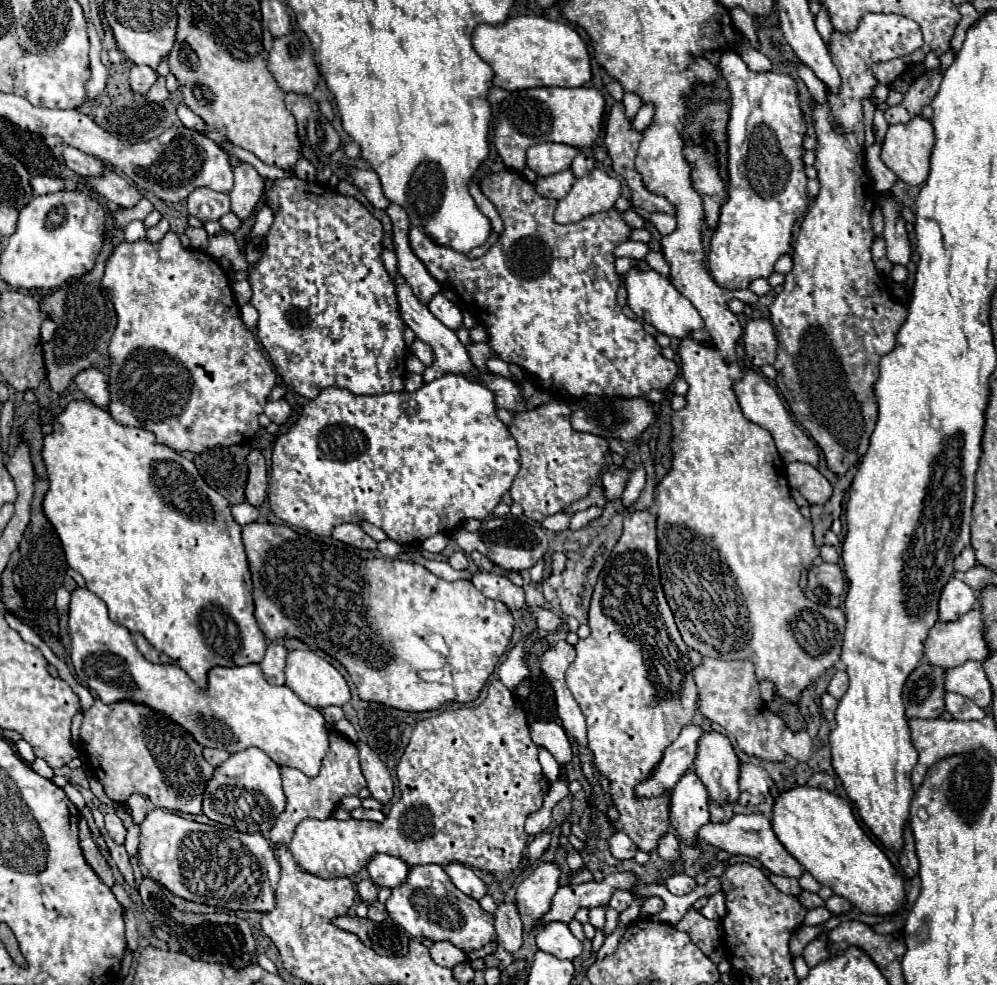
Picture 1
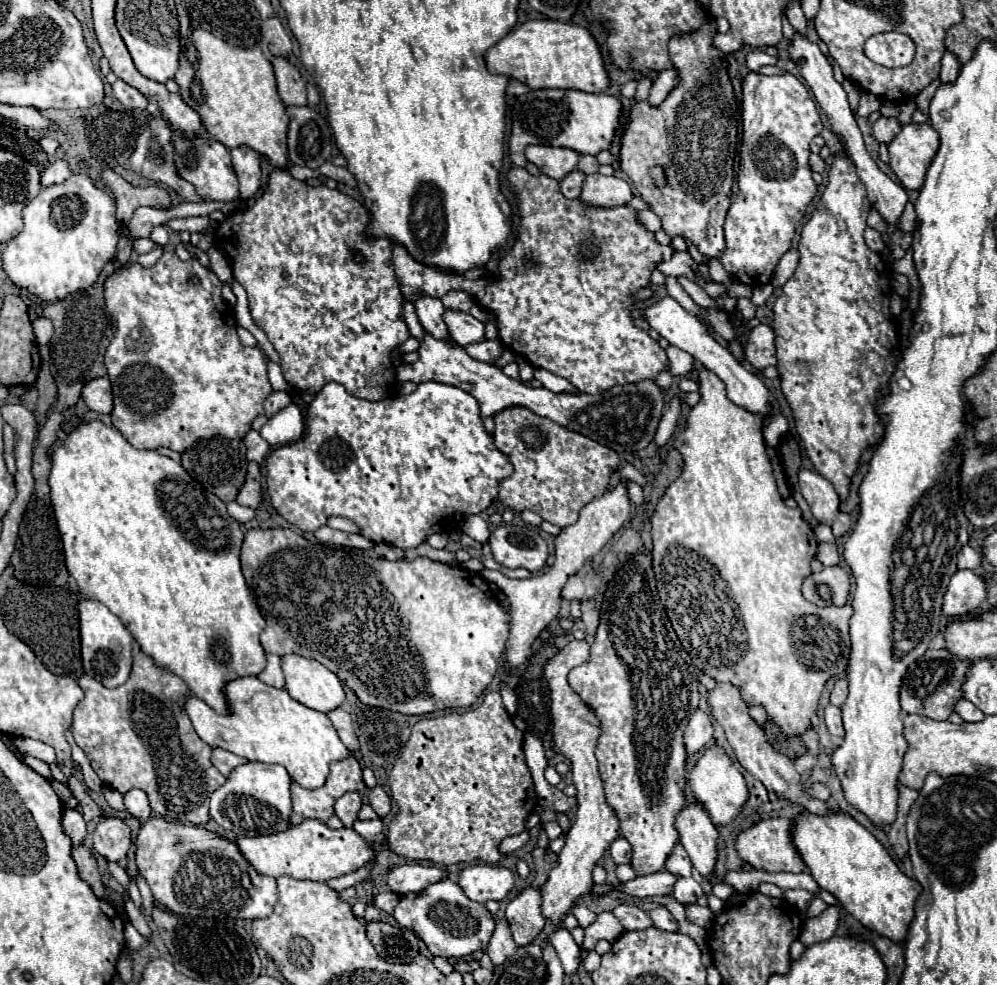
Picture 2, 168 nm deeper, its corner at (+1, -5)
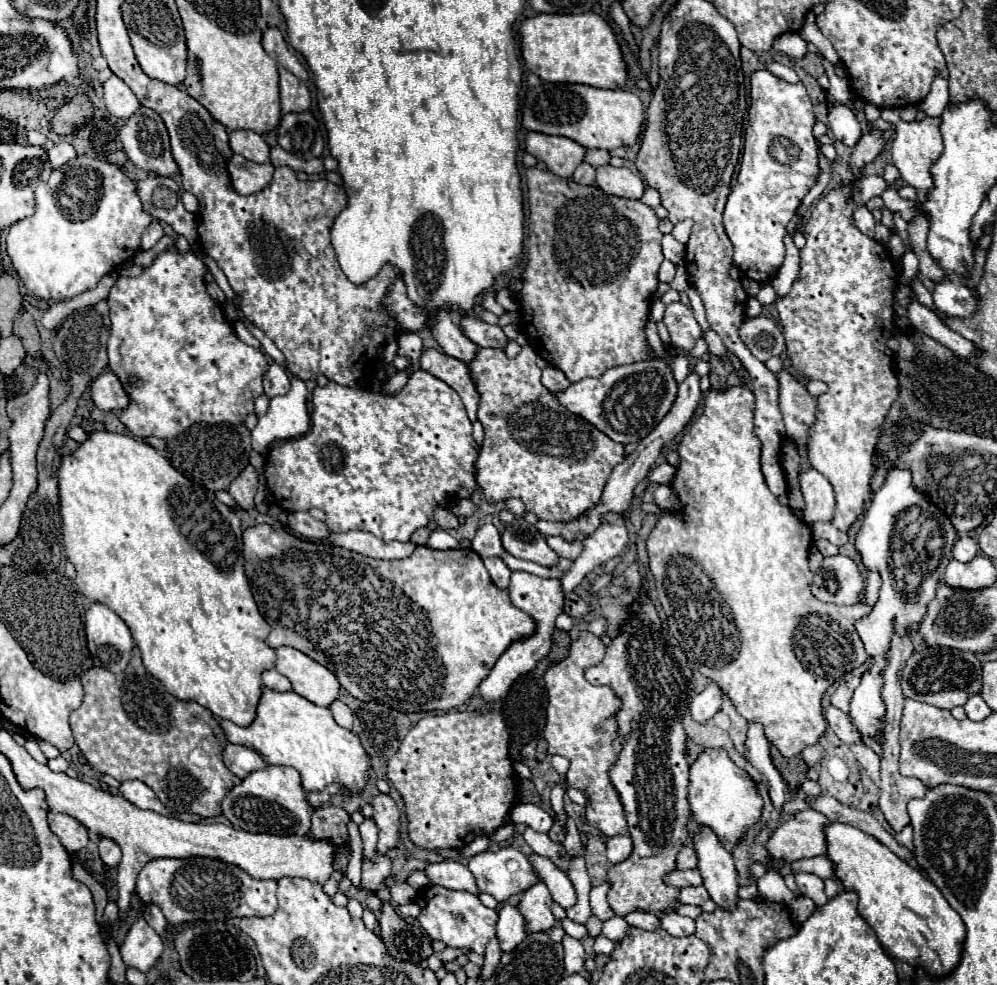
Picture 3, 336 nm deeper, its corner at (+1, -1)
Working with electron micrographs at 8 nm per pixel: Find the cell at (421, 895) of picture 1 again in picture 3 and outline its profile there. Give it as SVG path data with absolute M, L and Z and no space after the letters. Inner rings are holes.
M431 885L431 887L425 887L423 891L419 891L413 901L421 907L417 921L421 923L425 933L431 939L443 941L447 947L471 949L471 951L483 955L485 945L489 943L489 939L495 937L495 923L499 917L497 911L487 909L479 901L479 897L471 895L469 891L451 891L451 889L439 887L439 885Z

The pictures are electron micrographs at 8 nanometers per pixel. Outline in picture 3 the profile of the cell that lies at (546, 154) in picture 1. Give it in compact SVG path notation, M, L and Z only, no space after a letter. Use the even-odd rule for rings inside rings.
M535 131L527 133L525 151L537 161L543 161L547 169L559 177L571 177L585 157L585 149L579 143L567 137L551 137Z

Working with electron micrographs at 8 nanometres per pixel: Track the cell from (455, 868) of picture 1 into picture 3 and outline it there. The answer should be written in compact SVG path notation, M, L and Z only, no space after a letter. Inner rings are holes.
M501 847L499 851L479 853L479 855L471 857L471 861L469 861L467 867L469 867L469 871L475 875L479 893L489 893L489 895L493 895L497 901L507 901L511 895L521 893L521 891L529 889L533 883L539 881L539 877L533 875L533 869L531 869L529 861L525 859L525 855L519 853L519 851L513 849L513 847Z

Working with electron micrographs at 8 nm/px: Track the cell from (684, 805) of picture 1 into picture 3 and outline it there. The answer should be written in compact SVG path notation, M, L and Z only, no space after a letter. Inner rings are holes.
M699 827L693 837L695 853L699 859L699 873L711 899L723 909L737 905L737 871L731 853L721 845L719 837L709 827Z

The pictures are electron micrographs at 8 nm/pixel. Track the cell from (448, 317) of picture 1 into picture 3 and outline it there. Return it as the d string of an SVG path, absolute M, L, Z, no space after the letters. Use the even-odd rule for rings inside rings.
M461 315L459 327L467 335L467 339L471 339L479 347L505 347L507 345L507 337L499 325L489 325L475 317Z

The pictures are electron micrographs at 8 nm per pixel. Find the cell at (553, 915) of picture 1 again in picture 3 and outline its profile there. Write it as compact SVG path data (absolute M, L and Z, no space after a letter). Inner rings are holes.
M675 869L671 873L667 873L663 877L663 881L675 889L683 889L683 887L689 887L689 885L701 885L703 879L699 875L697 869L691 869L691 871L681 871L681 869Z

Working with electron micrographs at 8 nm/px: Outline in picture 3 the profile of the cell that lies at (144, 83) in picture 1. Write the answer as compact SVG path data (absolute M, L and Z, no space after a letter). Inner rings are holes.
M115 75L103 83L103 89L105 89L105 105L113 117L129 119L141 107L135 93Z

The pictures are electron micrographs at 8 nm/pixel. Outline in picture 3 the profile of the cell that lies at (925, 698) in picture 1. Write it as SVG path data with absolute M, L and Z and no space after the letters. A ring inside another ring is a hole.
M925 647L915 651L903 669L903 695L921 703L935 705L939 709L953 709L965 705L965 701L981 691L981 661L975 653L949 649L949 647Z

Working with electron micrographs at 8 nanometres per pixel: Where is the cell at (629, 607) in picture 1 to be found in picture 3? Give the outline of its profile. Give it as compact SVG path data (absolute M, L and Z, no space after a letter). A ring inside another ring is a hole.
M641 589L639 599L629 605L627 621L619 627L619 635L607 645L603 661L595 667L587 667L585 679L595 685L611 687L623 703L615 715L623 749L609 777L625 809L633 853L629 859L609 869L607 879L611 881L611 889L607 901L615 915L625 915L635 909L677 909L677 889L665 885L663 875L675 869L675 855L689 837L689 757L683 717L689 711L695 679L685 651L673 645L671 633L663 627L645 589Z

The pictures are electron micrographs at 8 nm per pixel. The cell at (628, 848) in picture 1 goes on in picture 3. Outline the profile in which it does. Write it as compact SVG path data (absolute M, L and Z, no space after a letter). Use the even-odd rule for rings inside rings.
M623 835L623 837L611 837L607 841L607 859L611 863L621 863L625 861L633 851L633 843L631 843L631 837L629 835Z

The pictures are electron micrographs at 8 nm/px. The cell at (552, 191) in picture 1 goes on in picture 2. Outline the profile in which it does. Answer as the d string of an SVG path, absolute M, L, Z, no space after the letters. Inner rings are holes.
M571 171L571 173L561 181L561 191L563 191L563 195L567 195L569 199L579 197L581 187L583 187L583 181L585 181L585 175L583 175L581 171Z

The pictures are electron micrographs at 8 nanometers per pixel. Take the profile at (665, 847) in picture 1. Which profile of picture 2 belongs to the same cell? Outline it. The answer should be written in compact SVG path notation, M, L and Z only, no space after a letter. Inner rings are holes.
M681 843L675 845L675 851L669 855L669 859L665 863L665 869L673 875L679 875L679 877L691 877L693 865L691 865L691 859Z

